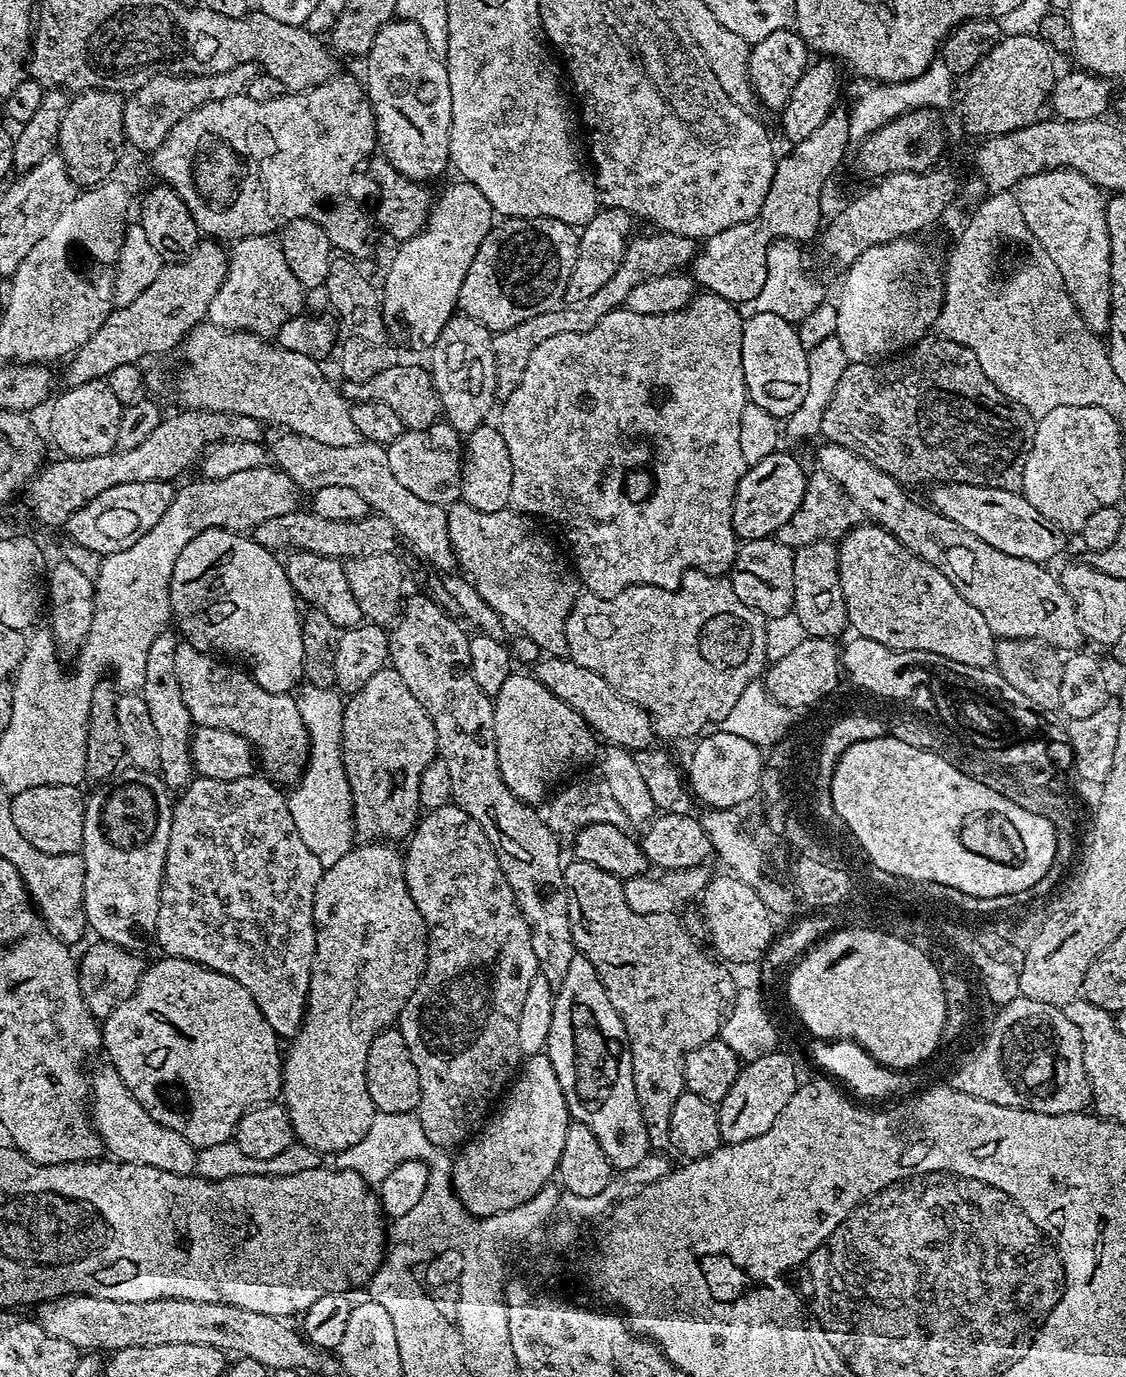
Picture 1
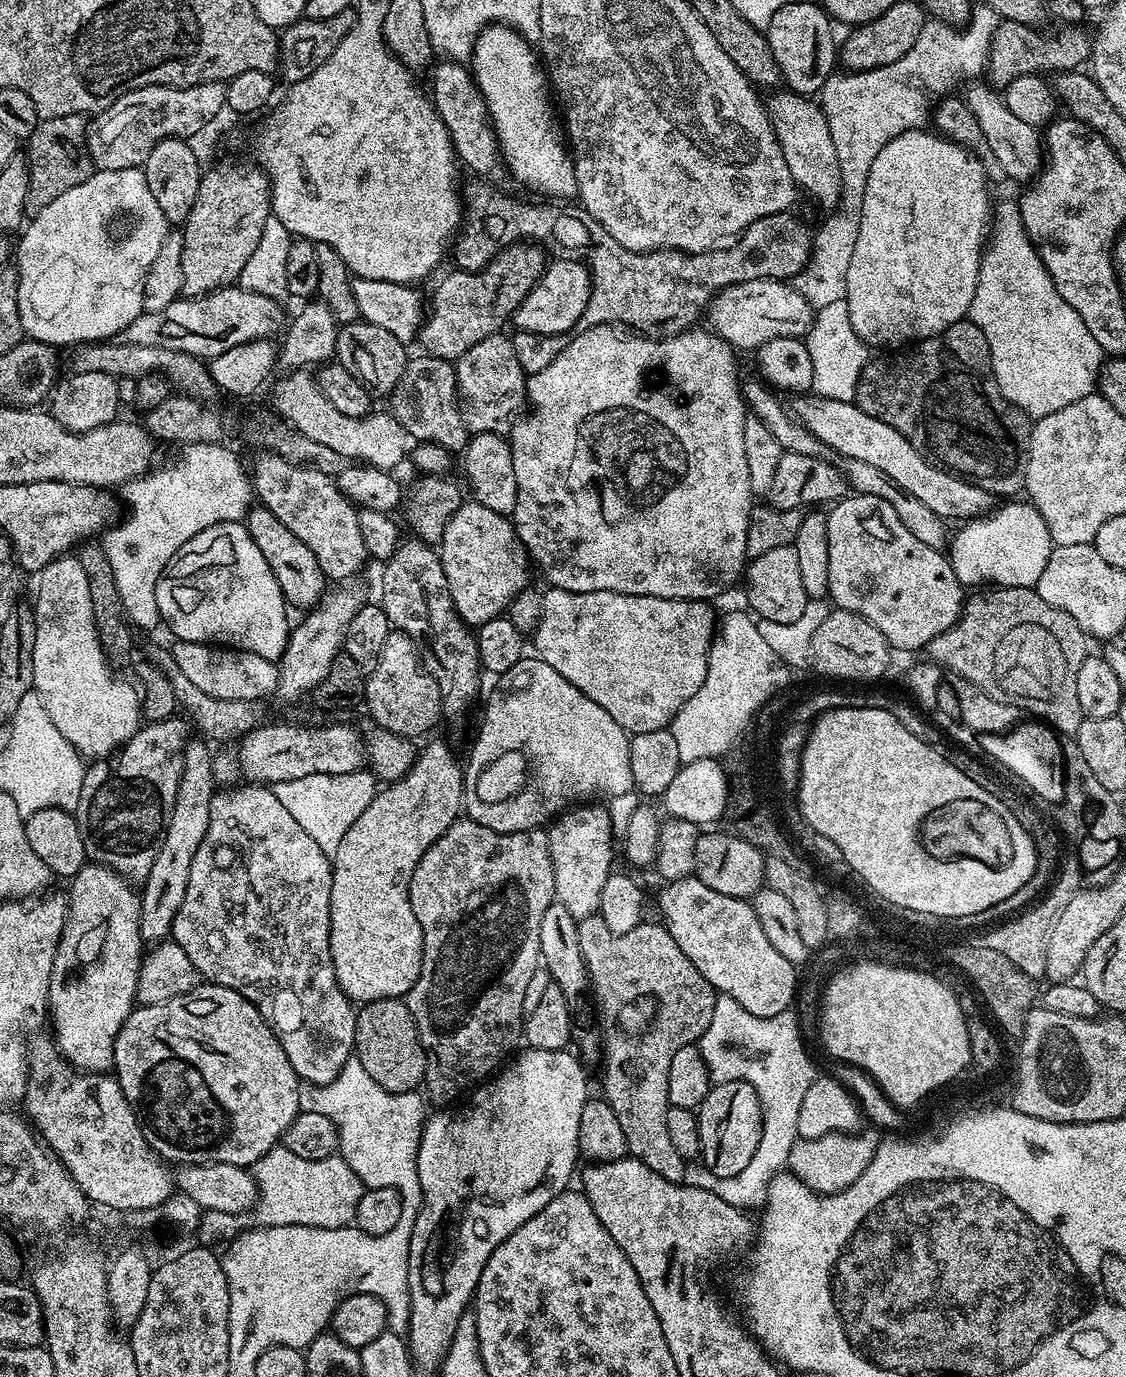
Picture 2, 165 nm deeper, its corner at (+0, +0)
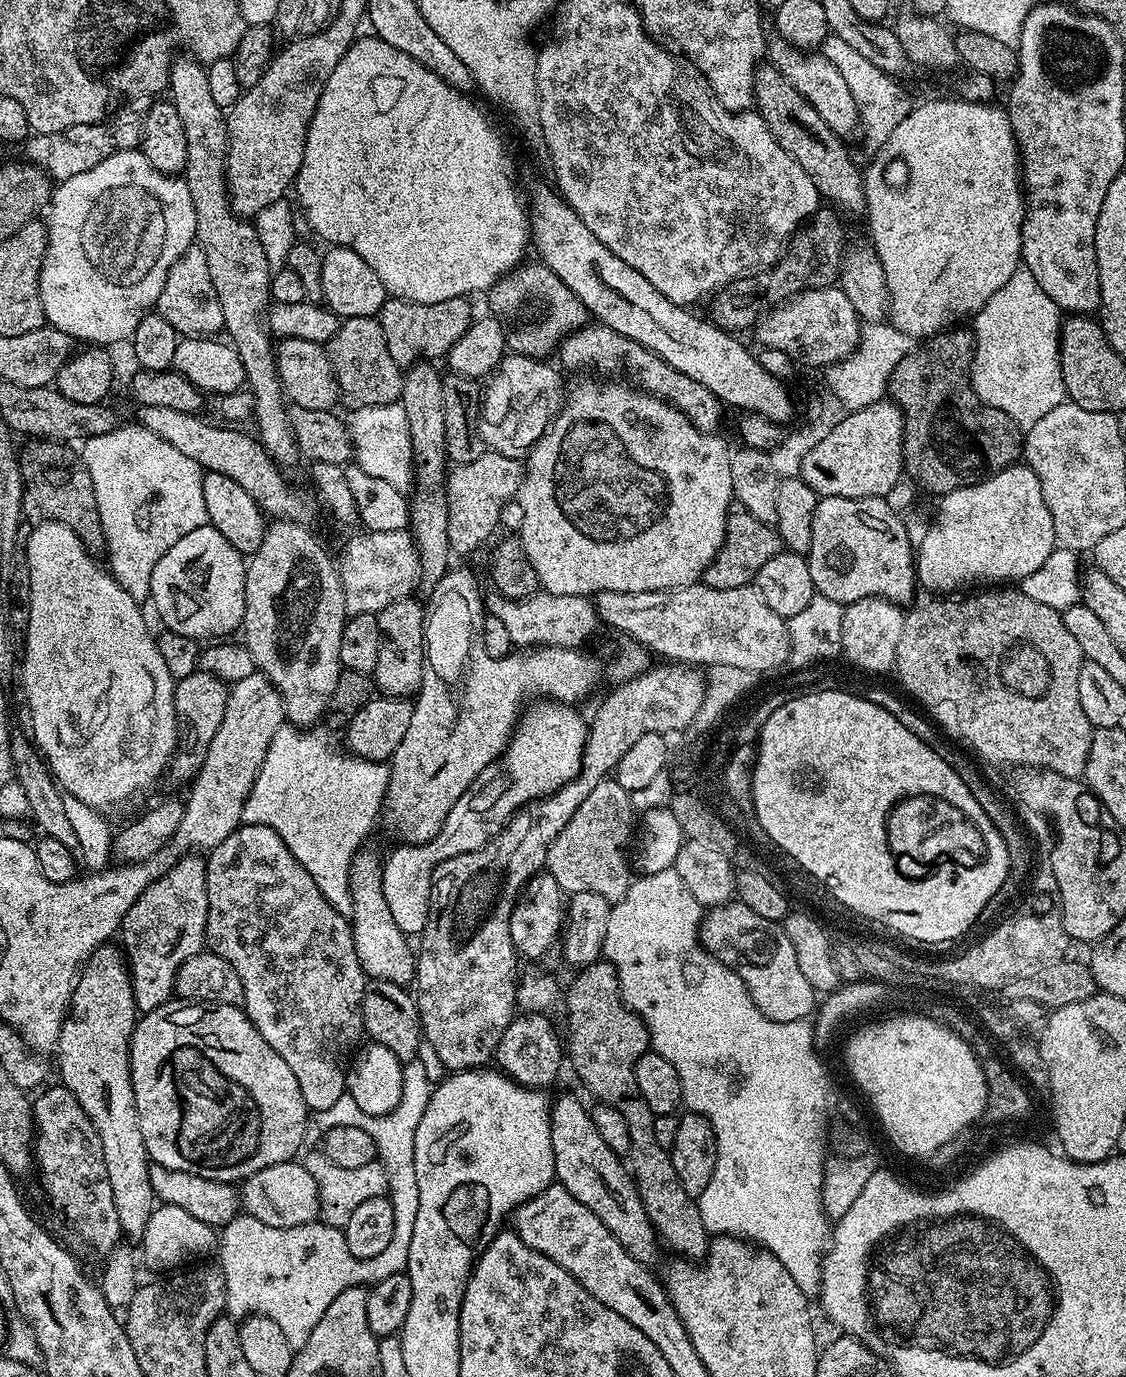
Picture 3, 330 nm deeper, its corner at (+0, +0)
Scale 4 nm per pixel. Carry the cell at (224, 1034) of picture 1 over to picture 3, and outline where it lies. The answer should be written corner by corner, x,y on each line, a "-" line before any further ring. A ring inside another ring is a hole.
169,1002
154,1010
143,1013
136,1021
130,1045
130,1063
132,1065
132,1089
138,1114
138,1126
142,1130
142,1142
148,1151
148,1159
152,1164
161,1164
170,1170
182,1170
186,1174
198,1174
202,1178
210,1178
218,1182
243,1182
246,1177
253,1176
258,1170
266,1170
266,1166
281,1164
295,1157
295,1152
304,1144
304,1135
308,1132
308,1116
310,1109
302,1098
302,1090
298,1090
298,1078
294,1078
294,1070
282,1062
282,1054
258,1034
254,1022
244,1012
243,1007
235,1004
190,1004
187,1002

